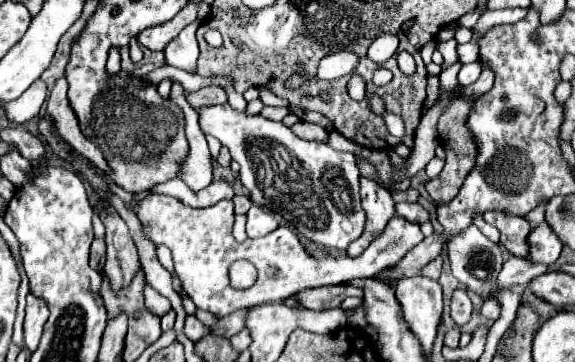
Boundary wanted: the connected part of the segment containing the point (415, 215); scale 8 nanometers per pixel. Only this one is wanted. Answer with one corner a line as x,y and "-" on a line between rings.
402,201
402,203
396,203
396,213
400,217
404,217
406,221
410,223
424,223
428,221
428,211
420,205
420,203
408,203
408,201

